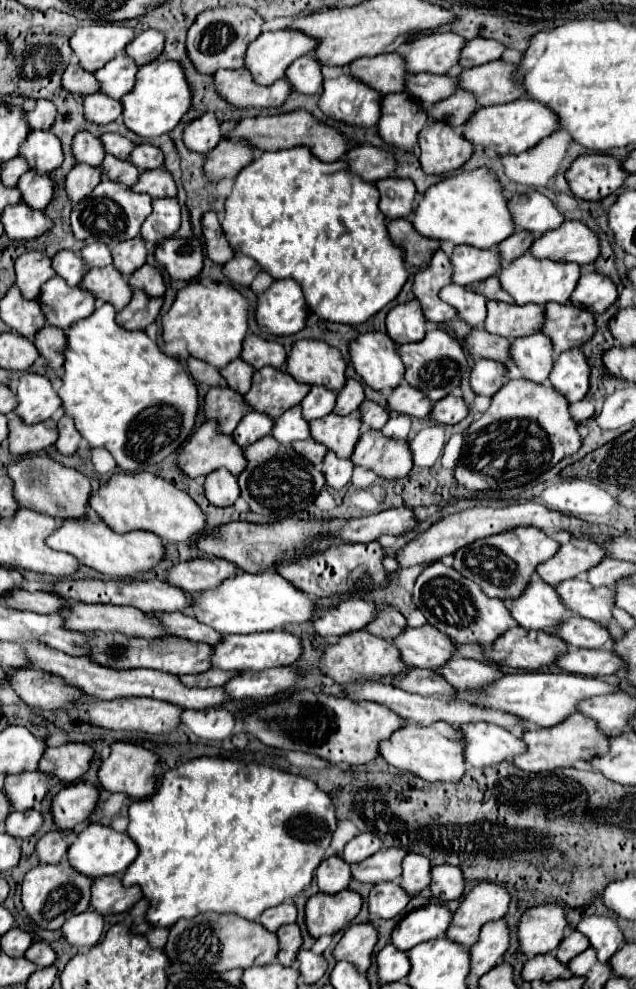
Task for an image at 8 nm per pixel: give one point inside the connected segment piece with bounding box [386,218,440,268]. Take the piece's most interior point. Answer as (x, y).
(417, 250)

